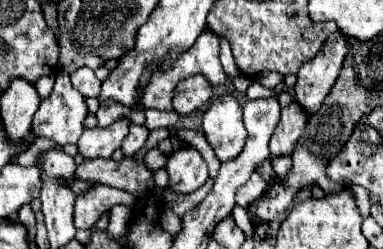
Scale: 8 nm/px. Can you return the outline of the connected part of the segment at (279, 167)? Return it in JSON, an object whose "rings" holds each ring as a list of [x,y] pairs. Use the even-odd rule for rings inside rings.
{"rings":[[[276,157],[272,159],[272,165],[274,165],[274,171],[280,175],[280,177],[286,177],[286,173],[290,173],[290,165],[292,165],[292,157]]]}

